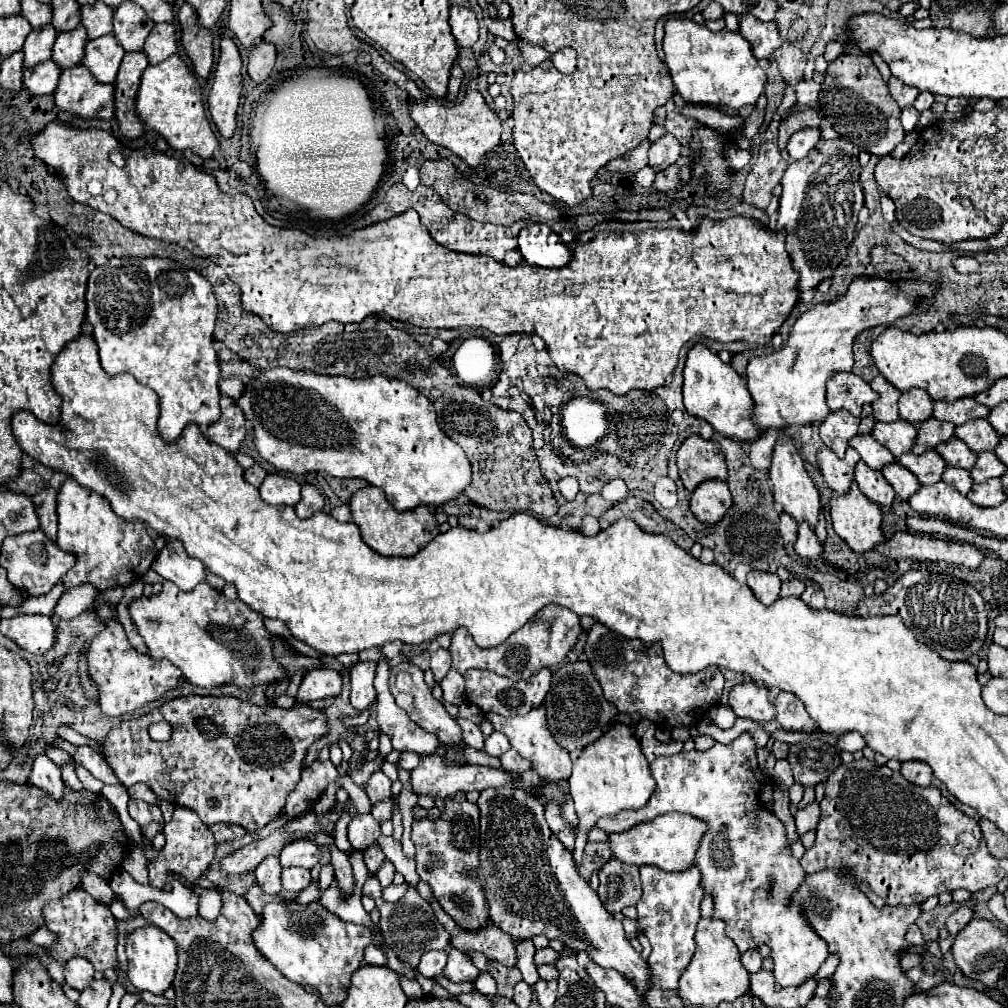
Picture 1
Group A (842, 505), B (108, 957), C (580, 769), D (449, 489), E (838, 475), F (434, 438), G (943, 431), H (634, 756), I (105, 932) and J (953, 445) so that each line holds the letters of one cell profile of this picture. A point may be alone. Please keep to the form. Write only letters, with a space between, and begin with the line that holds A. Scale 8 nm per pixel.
A
B I
C H
D F
E
G
J

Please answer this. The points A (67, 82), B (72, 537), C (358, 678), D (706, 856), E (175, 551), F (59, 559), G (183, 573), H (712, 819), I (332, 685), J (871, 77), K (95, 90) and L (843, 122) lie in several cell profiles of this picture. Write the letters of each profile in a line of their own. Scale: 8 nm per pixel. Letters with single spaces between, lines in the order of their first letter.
A K
B
C
D H
E G
F
I
J L

